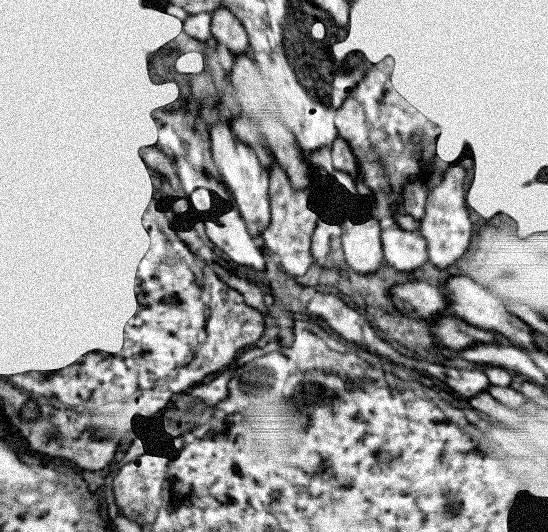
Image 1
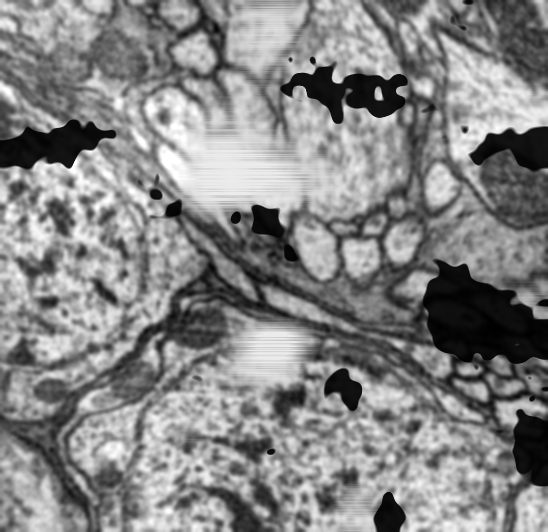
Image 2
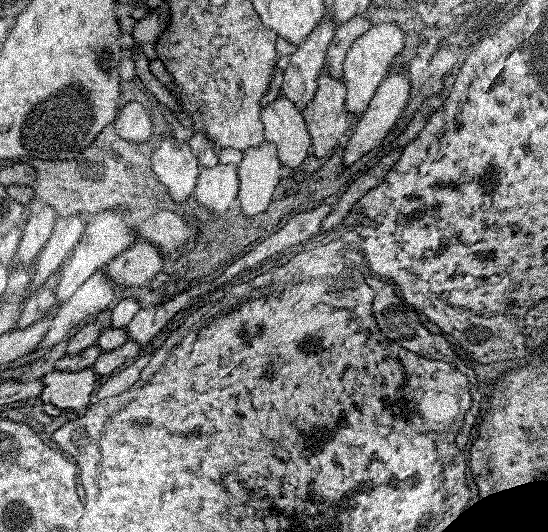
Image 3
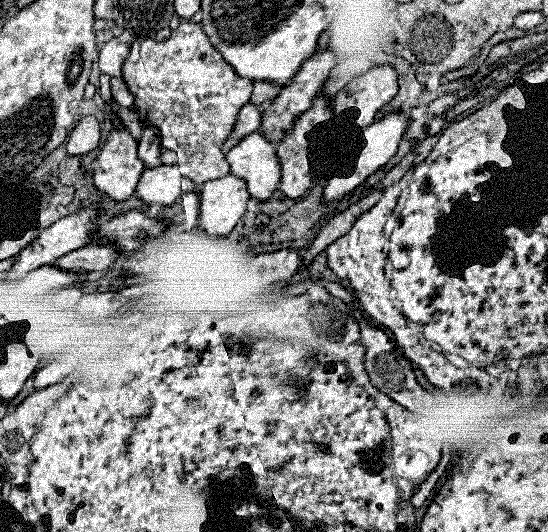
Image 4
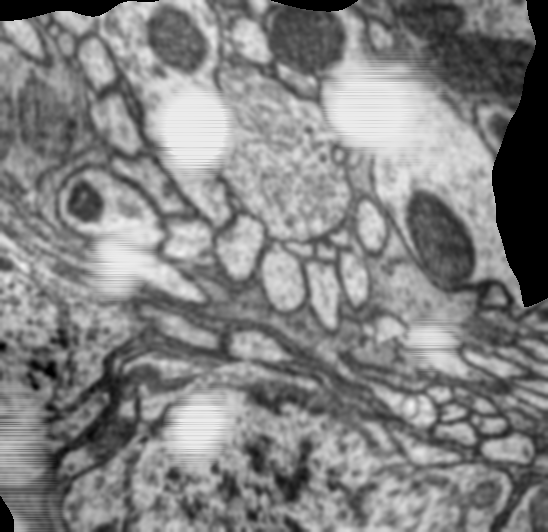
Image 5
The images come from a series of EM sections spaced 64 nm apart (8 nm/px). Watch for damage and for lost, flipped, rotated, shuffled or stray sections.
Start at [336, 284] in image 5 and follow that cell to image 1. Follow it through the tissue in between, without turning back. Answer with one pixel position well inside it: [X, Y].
[408, 253]

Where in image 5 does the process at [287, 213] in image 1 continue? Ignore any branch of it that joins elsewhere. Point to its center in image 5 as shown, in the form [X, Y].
[190, 243]

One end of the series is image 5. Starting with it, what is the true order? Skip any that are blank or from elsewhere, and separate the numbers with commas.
5, 2, 3, 4, 1

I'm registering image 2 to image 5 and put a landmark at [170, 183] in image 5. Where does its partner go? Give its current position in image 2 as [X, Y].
[227, 111]

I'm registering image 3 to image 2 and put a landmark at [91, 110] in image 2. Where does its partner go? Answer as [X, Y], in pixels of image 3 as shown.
[459, 36]

